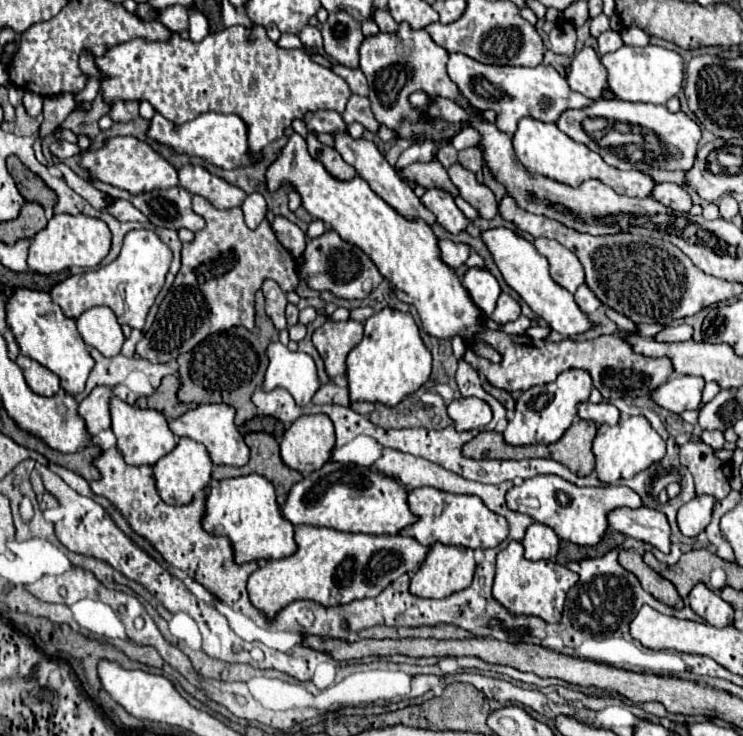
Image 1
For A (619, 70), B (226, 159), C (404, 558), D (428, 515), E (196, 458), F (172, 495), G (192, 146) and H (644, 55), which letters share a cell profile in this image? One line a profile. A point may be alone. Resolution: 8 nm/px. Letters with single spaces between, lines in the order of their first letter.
A H
B G
C
D
E F

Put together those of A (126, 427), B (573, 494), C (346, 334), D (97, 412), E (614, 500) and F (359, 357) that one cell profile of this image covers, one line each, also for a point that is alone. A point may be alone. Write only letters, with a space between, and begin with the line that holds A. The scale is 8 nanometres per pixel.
A
B E
C
D
F

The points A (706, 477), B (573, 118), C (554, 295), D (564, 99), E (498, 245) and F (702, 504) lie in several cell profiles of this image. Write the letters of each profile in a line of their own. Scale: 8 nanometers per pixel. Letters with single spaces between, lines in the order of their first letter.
A
B
C E
D
F

